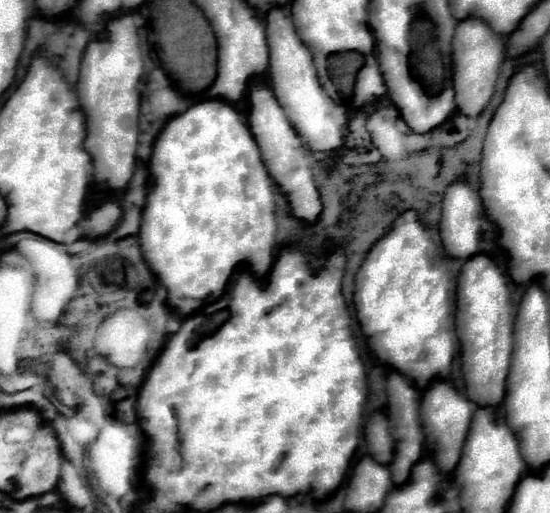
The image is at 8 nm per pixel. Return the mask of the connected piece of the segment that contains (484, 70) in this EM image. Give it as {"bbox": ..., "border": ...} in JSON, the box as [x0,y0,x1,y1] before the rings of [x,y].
{"bbox":[453,19,505,117],"border":[[[465,19],[457,25],[453,37],[453,87],[457,111],[465,117],[477,117],[489,105],[503,63],[505,39],[499,37],[481,19]]]}

